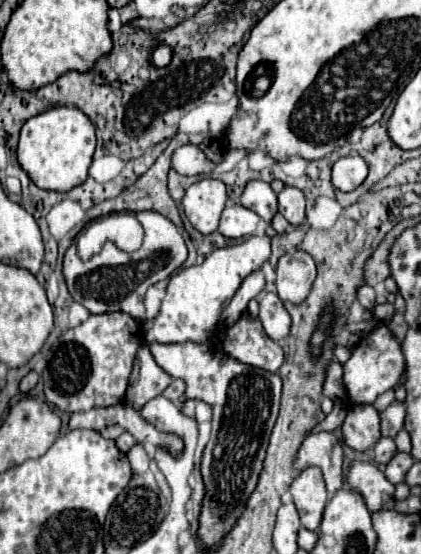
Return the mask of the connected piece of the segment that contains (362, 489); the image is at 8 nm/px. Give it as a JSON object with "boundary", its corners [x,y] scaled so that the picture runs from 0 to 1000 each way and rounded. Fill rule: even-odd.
{"boundary":[[[841,829],[827,839],[822,875],[831,886],[846,886],[850,894],[860,894],[879,922],[936,915],[936,901],[931,901],[936,875],[917,865],[917,857],[888,836]]]}

